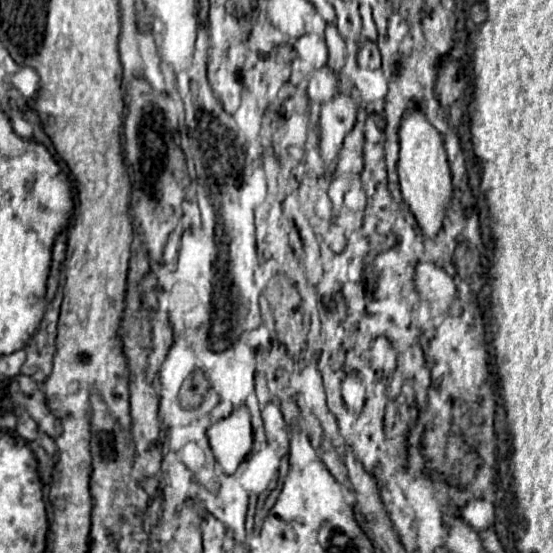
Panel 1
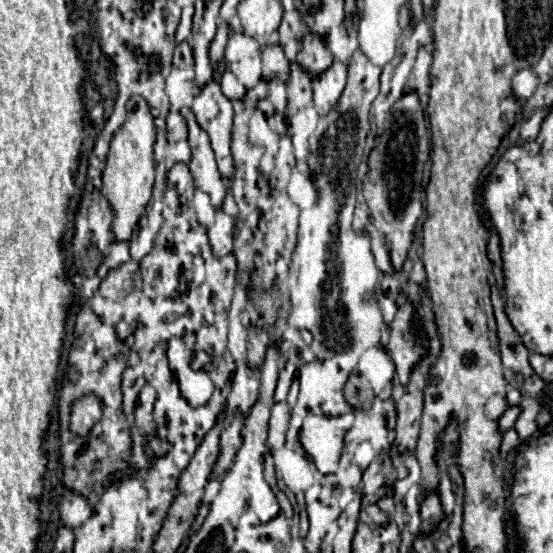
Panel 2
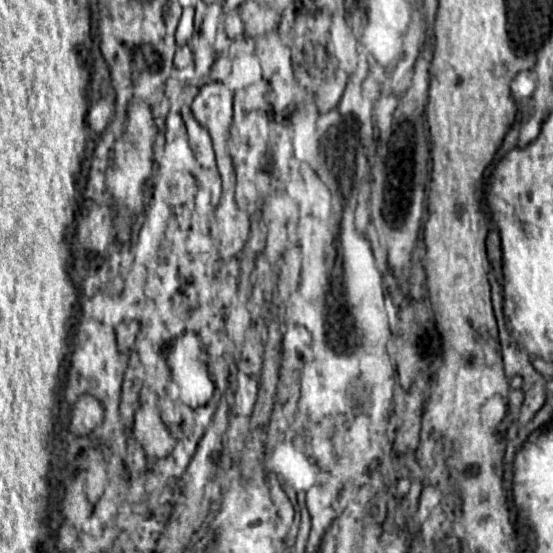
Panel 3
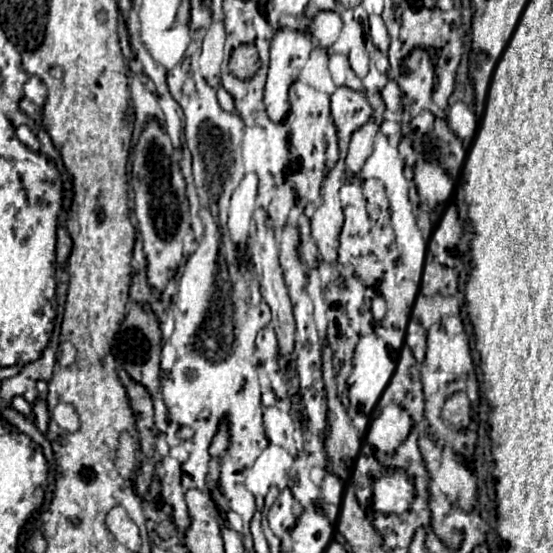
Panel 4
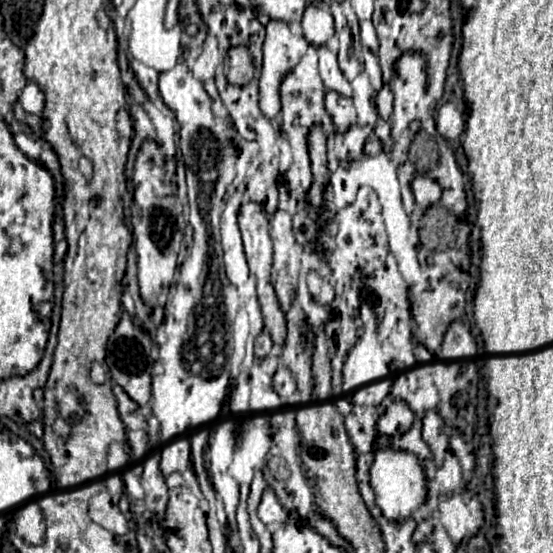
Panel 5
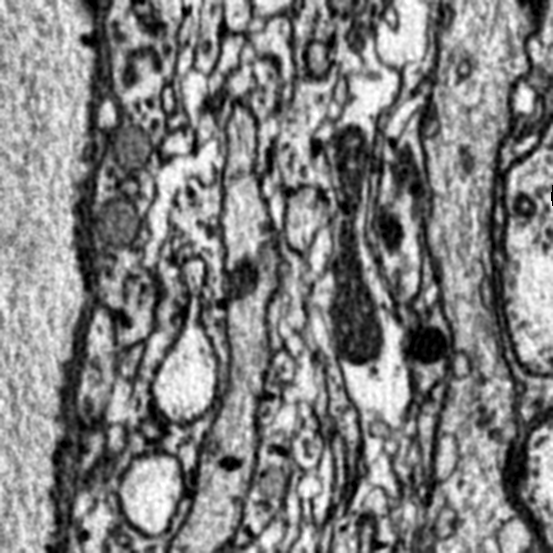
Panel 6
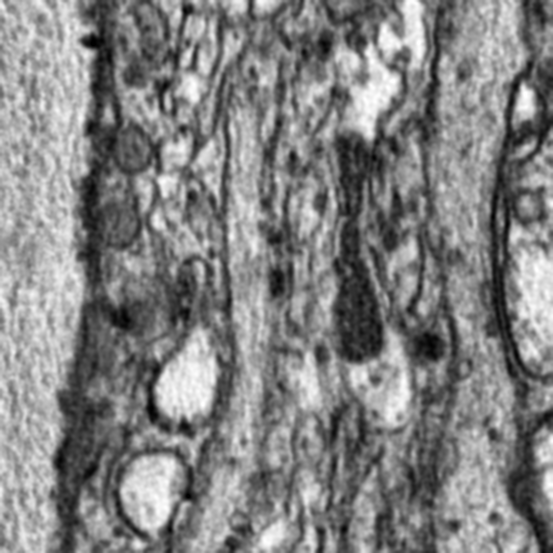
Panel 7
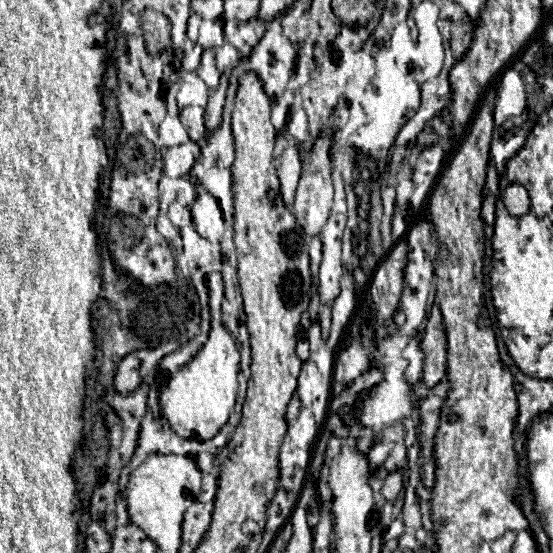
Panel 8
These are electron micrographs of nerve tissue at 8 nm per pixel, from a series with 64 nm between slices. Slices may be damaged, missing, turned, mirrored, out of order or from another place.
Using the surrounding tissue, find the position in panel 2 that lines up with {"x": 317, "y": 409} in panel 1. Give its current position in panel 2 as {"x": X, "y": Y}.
{"x": 235, "y": 409}

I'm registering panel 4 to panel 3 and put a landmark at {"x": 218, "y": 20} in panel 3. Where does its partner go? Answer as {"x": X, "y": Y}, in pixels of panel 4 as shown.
{"x": 345, "y": 25}

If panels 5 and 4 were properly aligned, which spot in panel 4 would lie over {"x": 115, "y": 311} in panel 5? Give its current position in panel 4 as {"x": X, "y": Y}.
{"x": 119, "y": 305}

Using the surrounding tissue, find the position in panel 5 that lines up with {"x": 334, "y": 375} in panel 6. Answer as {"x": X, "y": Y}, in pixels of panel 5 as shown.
{"x": 225, "y": 393}

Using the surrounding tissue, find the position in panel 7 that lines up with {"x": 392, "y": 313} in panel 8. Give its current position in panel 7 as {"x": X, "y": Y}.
{"x": 403, "y": 319}

